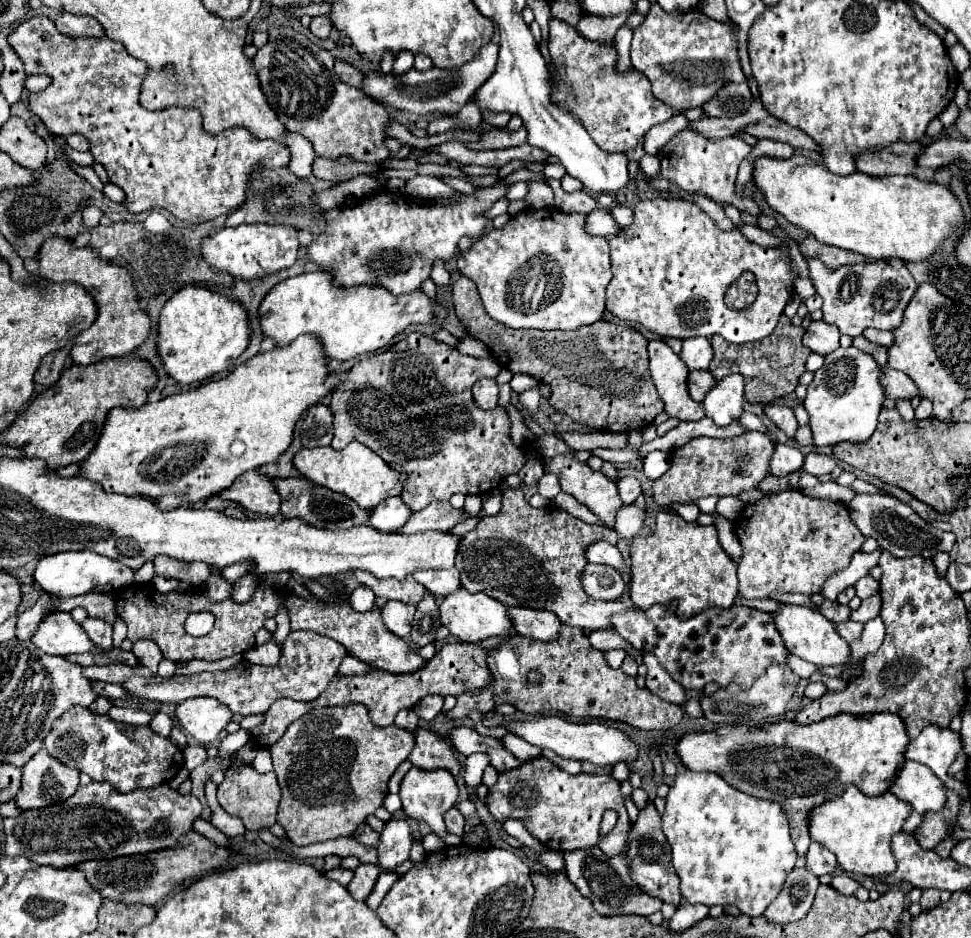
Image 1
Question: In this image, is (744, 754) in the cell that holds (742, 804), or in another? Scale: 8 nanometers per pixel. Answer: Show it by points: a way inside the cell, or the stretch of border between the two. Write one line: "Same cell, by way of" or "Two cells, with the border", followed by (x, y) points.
Two cells, with the border (686, 768), (691, 771), (716, 773), (731, 787), (751, 795), (751, 797), (779, 802), (787, 816), (790, 836), (795, 844), (798, 856)

